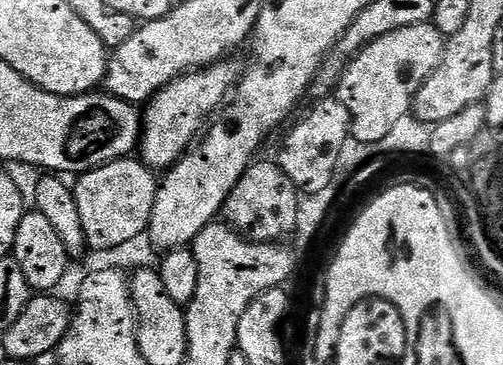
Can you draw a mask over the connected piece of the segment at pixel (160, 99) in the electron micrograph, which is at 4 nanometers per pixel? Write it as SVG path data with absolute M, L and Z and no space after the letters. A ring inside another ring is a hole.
M226 59L209 66L208 69L184 73L182 77L177 77L170 85L159 90L144 106L139 157L150 169L168 171L190 152L191 146L202 132L201 120L212 109L222 108L238 80L239 69L237 73L231 62L232 60Z

